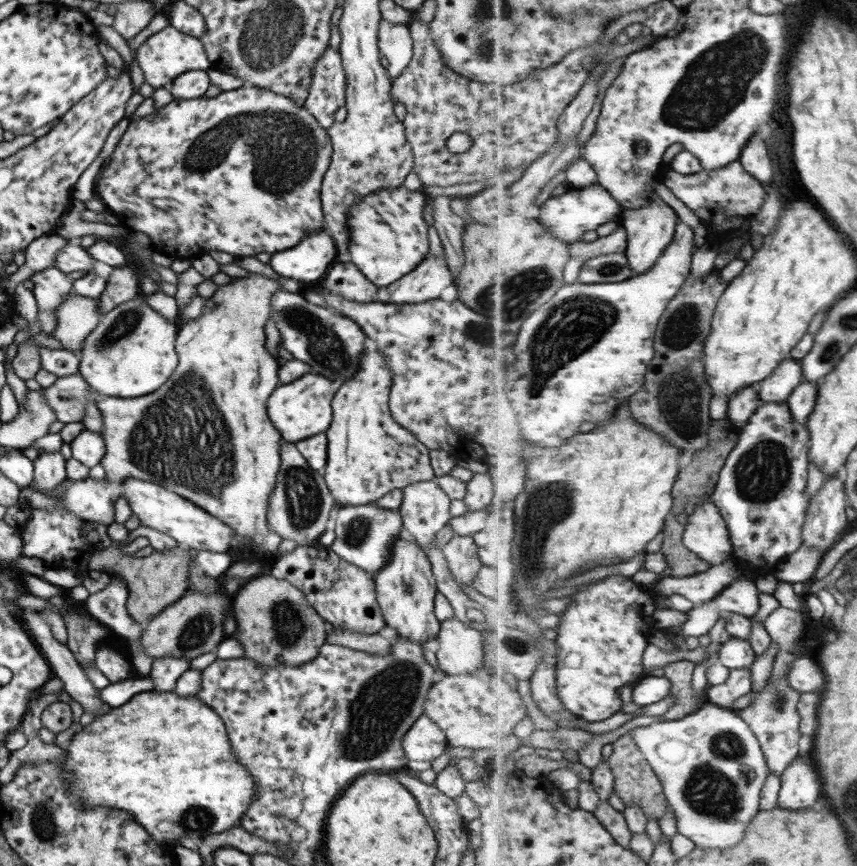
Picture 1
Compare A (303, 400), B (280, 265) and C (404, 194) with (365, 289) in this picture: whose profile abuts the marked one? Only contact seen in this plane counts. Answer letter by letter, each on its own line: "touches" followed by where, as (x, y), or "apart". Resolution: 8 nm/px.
A: apart
B: touches (326, 272)
C: touches (362, 274)

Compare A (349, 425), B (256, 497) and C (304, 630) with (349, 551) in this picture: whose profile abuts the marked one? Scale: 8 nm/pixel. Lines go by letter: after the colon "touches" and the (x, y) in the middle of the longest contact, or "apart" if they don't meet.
A: touches (356, 505)
B: apart
C: apart

